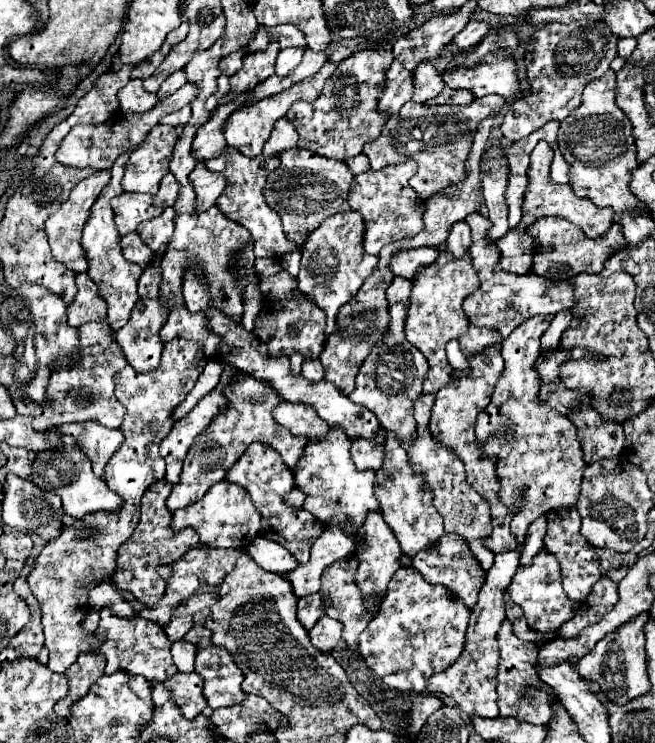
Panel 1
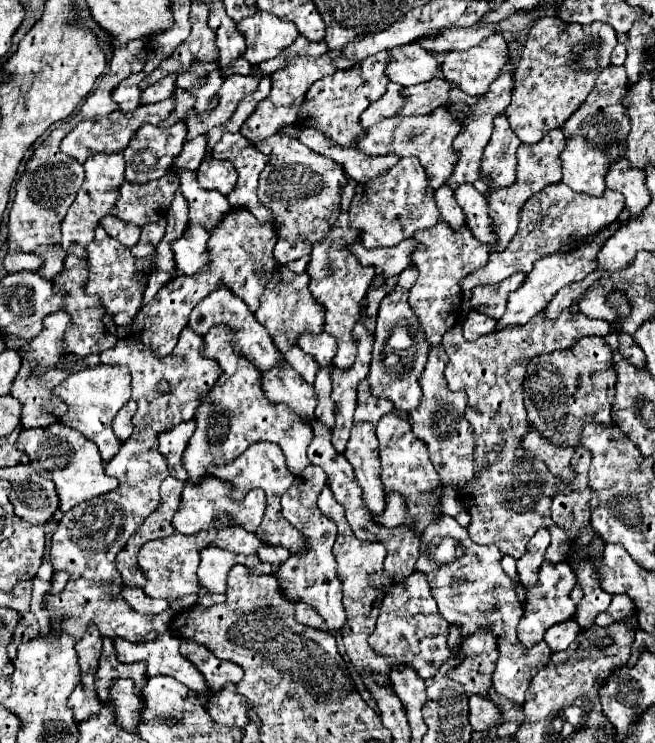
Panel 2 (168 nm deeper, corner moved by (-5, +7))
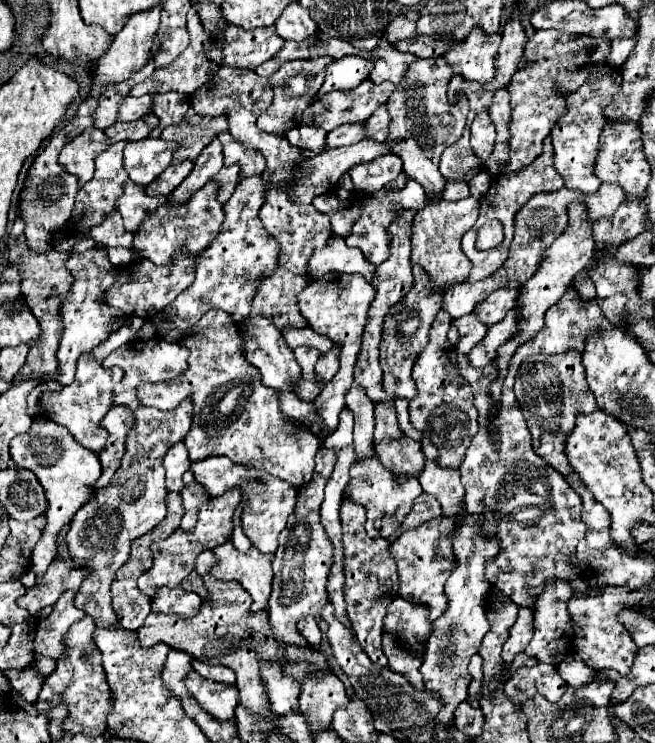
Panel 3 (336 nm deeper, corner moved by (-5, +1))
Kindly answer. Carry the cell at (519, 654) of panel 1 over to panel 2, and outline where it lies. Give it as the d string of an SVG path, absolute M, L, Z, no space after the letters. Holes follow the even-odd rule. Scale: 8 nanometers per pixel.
M442 515L442 519L438 519L438 523L426 527L426 531L422 531L422 553L416 561L416 571L422 571L428 577L432 595L438 601L438 609L448 623L456 621L462 627L462 633L466 637L478 629L486 629L486 631L494 633L500 657L496 661L496 671L492 675L492 681L500 695L506 695L506 699L508 697L514 699L514 703L522 703L530 681L550 660L550 649L544 641L536 643L530 649L526 649L518 641L516 627L518 627L518 621L520 621L524 609L516 597L514 581L500 567L500 559L502 559L502 553L498 551L498 547L474 543L470 539L466 527L458 525L456 519ZM446 535L456 541L458 555L452 563L438 567L438 563L428 555L428 545L432 543L434 537L446 537Z

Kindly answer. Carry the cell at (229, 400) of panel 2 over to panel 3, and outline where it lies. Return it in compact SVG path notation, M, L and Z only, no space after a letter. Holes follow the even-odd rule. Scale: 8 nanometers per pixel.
M210 309L194 329L182 335L180 343L190 349L186 373L170 381L138 385L138 399L142 405L156 409L176 407L174 397L192 399L194 419L184 437L190 461L198 463L206 457L222 455L240 465L266 469L294 487L308 483L314 471L314 455L320 447L318 437L280 411L278 395L262 385L258 369L246 361L244 341L234 319L220 309Z

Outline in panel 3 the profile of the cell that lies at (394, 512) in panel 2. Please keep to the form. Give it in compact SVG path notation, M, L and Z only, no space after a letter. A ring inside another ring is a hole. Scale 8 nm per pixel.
M372 457L370 461L354 463L354 469L350 471L350 481L346 485L346 493L350 493L350 497L354 497L354 501L366 505L366 511L368 511L366 531L372 537L376 537L376 535L380 535L380 529L376 529L374 523L384 517L402 523L406 519L406 515L412 511L412 503L422 493L422 487L418 481L402 481L402 485L398 485L398 481L394 481L390 471L382 469L378 457Z

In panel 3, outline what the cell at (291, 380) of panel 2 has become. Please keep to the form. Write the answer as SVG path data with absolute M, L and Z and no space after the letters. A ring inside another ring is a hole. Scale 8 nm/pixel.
M248 317L244 319L246 329L240 329L242 339L246 339L246 359L260 369L262 373L262 383L272 389L274 393L284 393L284 391L296 391L296 383L300 375L298 363L294 361L294 353L290 349L286 349L286 341L282 341L282 333L278 329L274 329L274 325L270 325L270 321L266 321L266 317L256 317L254 321L250 321Z

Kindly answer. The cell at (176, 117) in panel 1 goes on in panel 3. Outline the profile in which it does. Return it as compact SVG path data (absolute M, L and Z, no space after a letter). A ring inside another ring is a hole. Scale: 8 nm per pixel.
M162 93L162 95L154 95L154 113L160 117L160 125L156 129L152 129L150 137L160 137L162 129L170 127L170 125L178 125L186 111L190 107L190 97L184 93Z

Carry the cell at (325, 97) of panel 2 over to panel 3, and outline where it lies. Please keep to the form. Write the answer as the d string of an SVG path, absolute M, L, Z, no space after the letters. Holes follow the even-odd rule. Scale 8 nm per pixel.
M372 79L362 81L356 89L350 89L350 91L330 91L330 93L326 93L326 95L322 95L310 103L310 109L306 109L302 123L322 127L324 131L332 131L332 129L340 127L342 123L366 121L366 117L370 117L382 103L388 101L392 91L394 91L394 85L390 85L390 83L376 85Z

